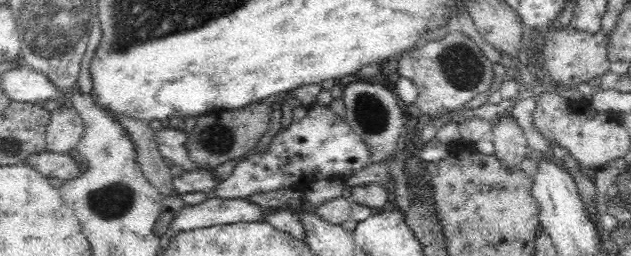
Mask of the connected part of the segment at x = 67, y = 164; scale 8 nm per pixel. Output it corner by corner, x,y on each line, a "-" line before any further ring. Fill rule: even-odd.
48,150
30,155
27,158
27,164
47,178
54,177
67,181
82,174
74,157
65,154
54,154

